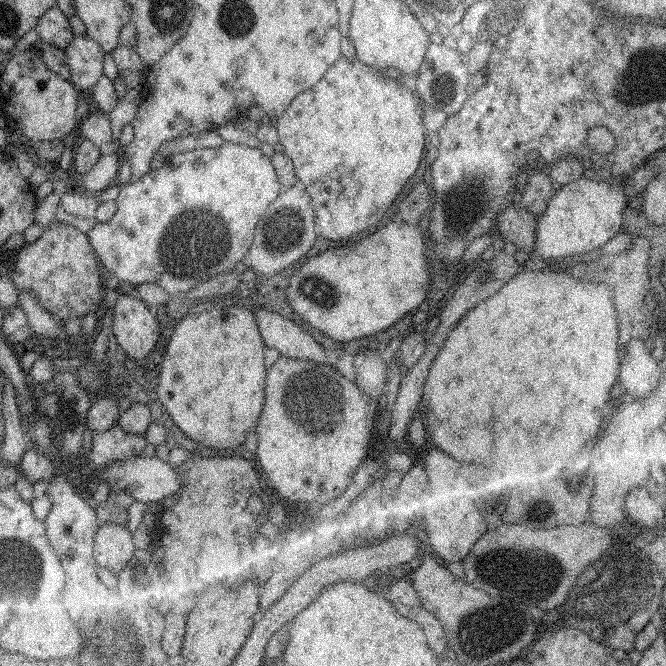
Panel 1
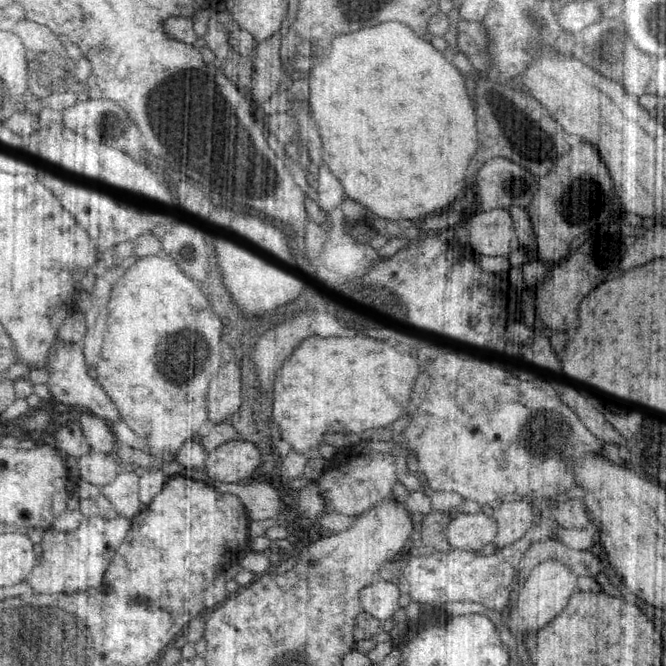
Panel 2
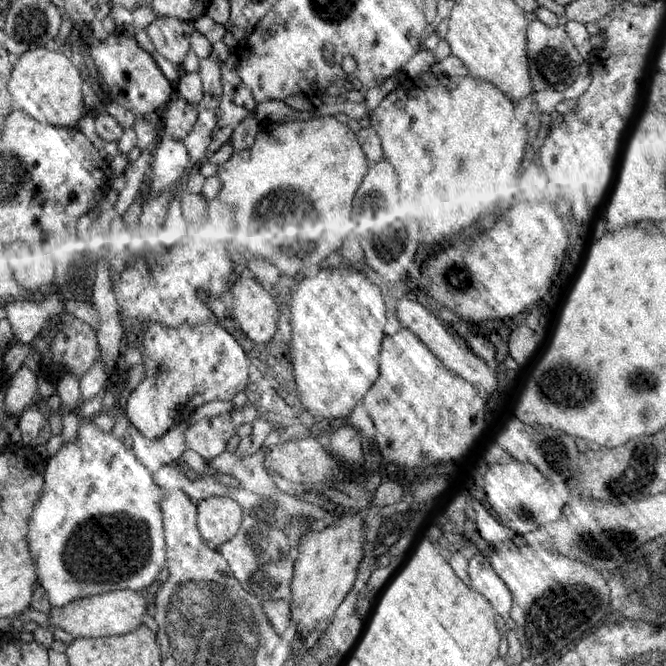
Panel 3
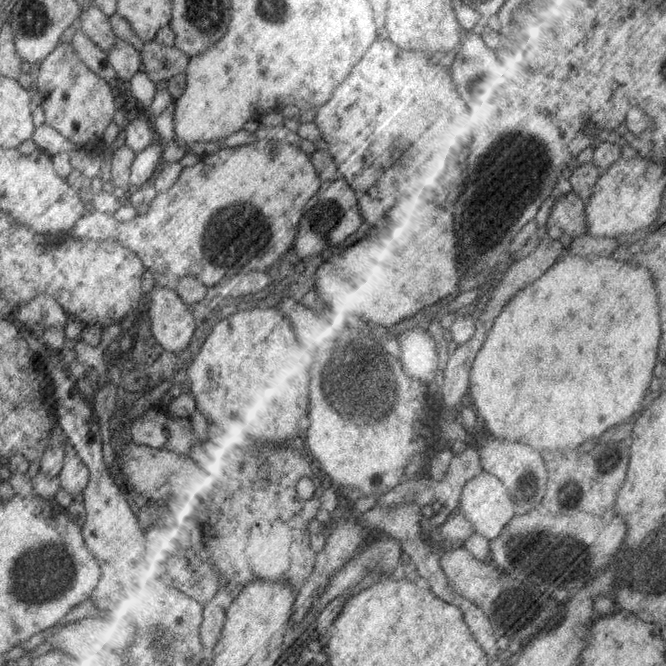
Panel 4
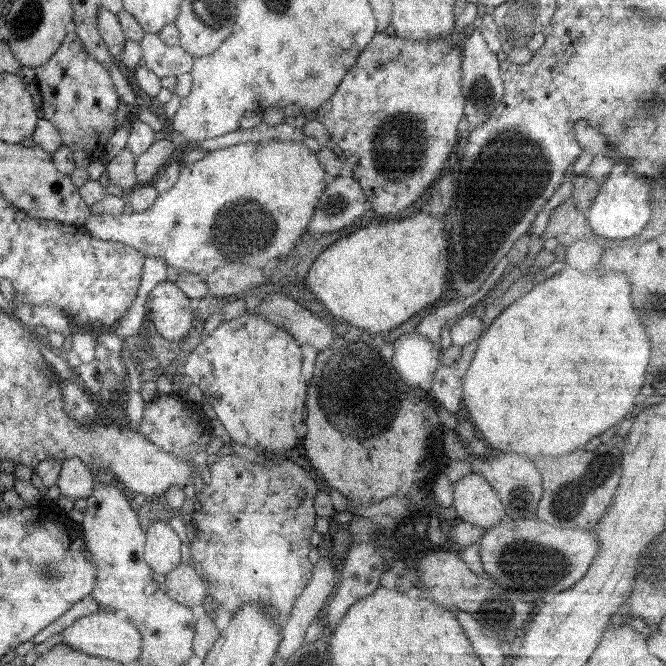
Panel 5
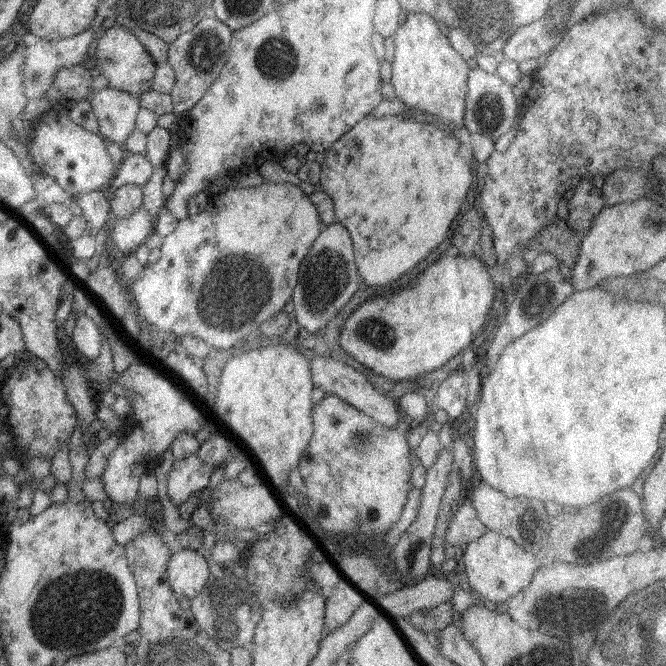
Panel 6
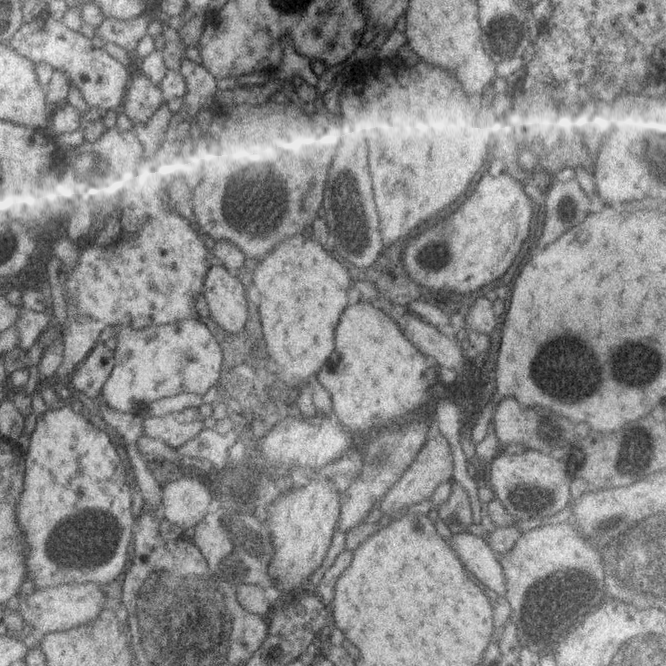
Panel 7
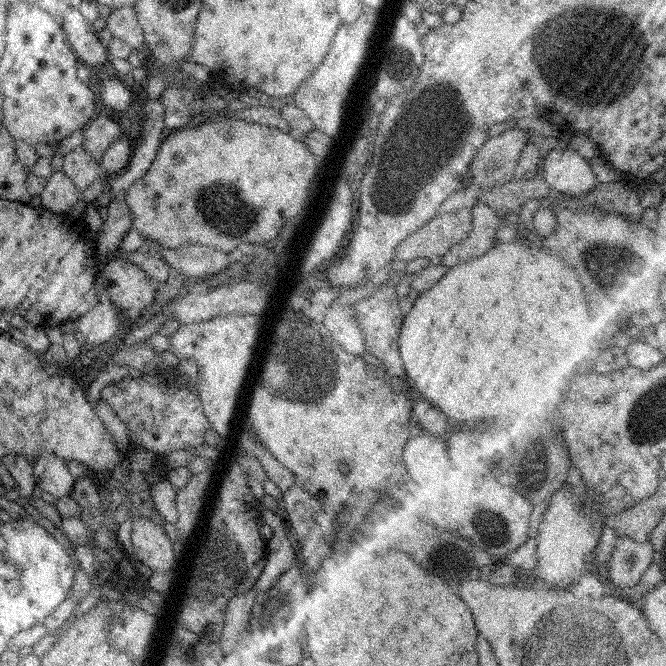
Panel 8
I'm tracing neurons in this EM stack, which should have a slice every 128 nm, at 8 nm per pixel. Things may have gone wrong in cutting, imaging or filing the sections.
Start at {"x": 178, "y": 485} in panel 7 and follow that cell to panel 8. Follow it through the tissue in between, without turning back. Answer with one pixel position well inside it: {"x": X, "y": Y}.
{"x": 153, "y": 548}

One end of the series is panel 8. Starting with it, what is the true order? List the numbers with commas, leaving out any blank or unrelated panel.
8, 2, 5, 4, 1, 6, 3, 7

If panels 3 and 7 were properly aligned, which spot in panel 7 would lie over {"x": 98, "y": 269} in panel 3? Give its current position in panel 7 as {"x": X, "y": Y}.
{"x": 68, "y": 266}

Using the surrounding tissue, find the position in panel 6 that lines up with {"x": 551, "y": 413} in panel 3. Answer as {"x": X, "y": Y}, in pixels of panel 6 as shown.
{"x": 525, "y": 479}

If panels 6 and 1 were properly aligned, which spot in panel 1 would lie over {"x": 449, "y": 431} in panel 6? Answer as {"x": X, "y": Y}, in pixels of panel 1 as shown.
{"x": 402, "y": 392}

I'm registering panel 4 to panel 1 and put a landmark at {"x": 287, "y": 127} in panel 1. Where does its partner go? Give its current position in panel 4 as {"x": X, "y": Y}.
{"x": 324, "y": 120}

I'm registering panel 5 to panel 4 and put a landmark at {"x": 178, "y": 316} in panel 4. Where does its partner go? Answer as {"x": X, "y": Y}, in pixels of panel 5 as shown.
{"x": 182, "y": 311}

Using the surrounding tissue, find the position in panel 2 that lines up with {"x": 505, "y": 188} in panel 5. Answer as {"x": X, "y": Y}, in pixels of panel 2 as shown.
{"x": 204, "y": 123}

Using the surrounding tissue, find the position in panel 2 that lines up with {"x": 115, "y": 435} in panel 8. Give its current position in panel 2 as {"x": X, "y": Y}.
{"x": 368, "y": 525}

